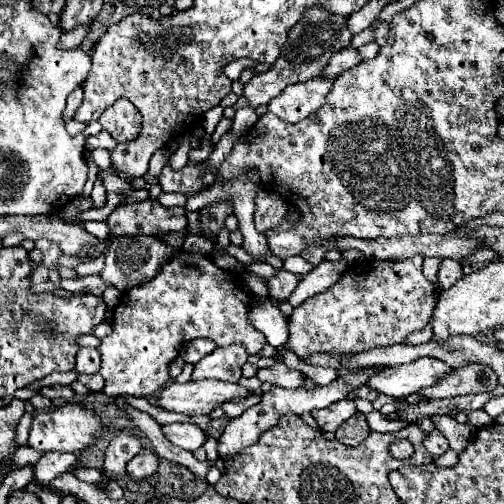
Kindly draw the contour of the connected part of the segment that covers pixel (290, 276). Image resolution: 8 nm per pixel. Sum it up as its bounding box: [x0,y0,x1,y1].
[268,271,302,302]

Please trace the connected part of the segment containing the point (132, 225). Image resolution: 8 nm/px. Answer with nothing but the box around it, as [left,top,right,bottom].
[106,200,188,240]

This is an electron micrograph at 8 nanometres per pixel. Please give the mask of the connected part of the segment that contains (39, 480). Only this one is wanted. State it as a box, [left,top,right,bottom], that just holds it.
[34,452,76,484]

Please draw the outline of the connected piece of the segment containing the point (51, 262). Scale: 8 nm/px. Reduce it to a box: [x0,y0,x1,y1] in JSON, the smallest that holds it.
[36,238,62,268]

